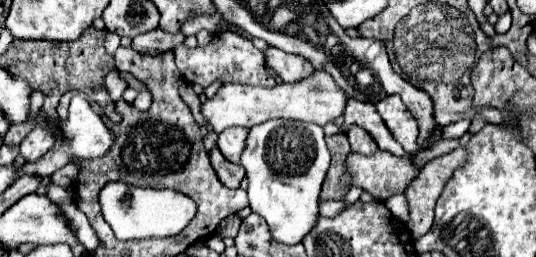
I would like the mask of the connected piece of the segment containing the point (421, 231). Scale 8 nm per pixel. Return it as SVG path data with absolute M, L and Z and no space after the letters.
M458 146L456 150L430 160L420 170L416 180L412 180L412 184L408 184L408 188L404 190L410 216L406 226L414 240L424 236L432 228L436 200L440 198L440 192L444 190L444 184L450 180L452 172L460 168L460 164L464 164L464 158L466 148Z

